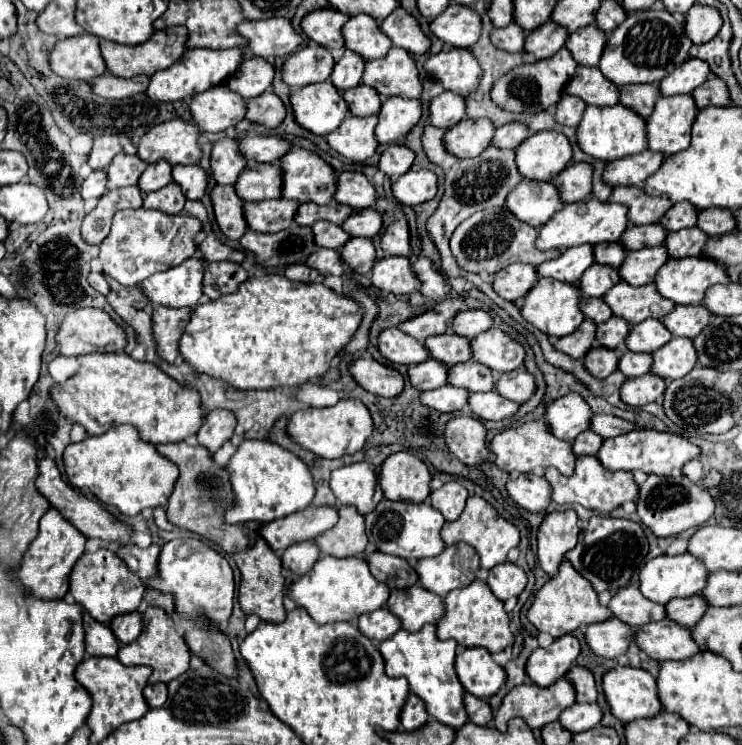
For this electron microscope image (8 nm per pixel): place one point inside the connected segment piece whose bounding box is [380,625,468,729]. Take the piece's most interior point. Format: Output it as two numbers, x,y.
428,663

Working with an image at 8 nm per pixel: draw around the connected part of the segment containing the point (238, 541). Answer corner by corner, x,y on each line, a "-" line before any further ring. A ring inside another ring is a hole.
180,441
180,443
156,445
156,449
158,449
158,453
162,453
170,461
174,461
180,469
180,477
176,481
174,493
170,495
168,507
166,507
168,521
180,529
194,531
194,533
206,537
208,541
214,541
236,561
238,569
242,573
242,581
240,581
240,589
238,589
238,603
246,615
254,613
262,621
270,621
270,623
284,621
286,609
282,605
282,597
284,597
282,561
268,547
268,543
260,537
262,525
256,521
248,521
248,523
240,523
240,525
228,525
224,521
224,513
228,509
232,509
232,505
236,503
232,497
232,485
230,485
228,469
220,467
212,459
208,449
204,449
202,445
190,447
188,443

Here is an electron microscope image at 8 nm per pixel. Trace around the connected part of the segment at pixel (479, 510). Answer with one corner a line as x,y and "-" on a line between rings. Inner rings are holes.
472,495
472,497
468,497
466,507
464,507
462,515
458,517
458,521
446,523
442,527
442,539
444,539
446,545
454,545
458,541
470,543
480,553
480,567
482,569
492,569
494,565
504,563
506,557
508,557
508,551
514,549
520,543
520,531
514,523
500,517
498,511
486,499
482,499
478,495

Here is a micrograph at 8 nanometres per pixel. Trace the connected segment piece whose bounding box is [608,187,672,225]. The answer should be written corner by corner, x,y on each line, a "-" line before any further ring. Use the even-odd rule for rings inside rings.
614,187
612,203
624,203
628,207
628,219
634,225
658,223
660,217
672,207
668,197
652,197
642,187

